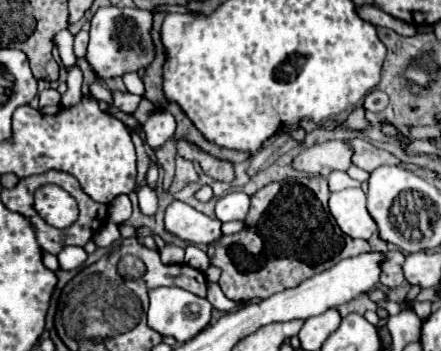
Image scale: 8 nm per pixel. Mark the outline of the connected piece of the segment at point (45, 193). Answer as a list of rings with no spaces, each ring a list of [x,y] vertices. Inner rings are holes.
[[[44,185],[36,193],[36,211],[52,227],[66,229],[78,219],[78,205],[64,189]]]

